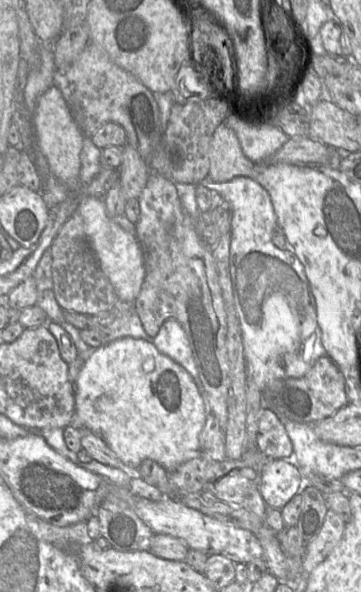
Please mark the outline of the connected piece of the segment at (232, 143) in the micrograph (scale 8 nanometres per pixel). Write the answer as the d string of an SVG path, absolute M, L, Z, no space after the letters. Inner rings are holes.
M220 124L213 133L209 158L207 177L218 183L238 176L250 178L255 164L243 154L236 133L224 124Z

